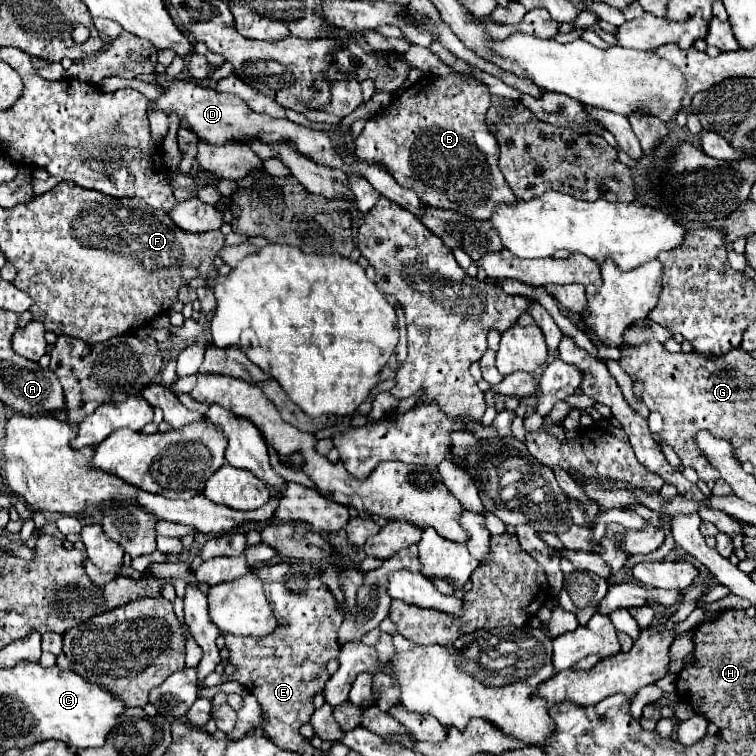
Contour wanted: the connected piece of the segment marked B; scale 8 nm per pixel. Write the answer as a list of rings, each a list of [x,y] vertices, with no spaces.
[[[459,72],[425,76],[395,98],[387,110],[367,120],[355,140],[355,156],[381,162],[403,186],[419,194],[425,206],[455,210],[475,220],[489,220],[499,204],[513,206],[515,194],[499,170],[499,148],[485,124],[489,88]]]

